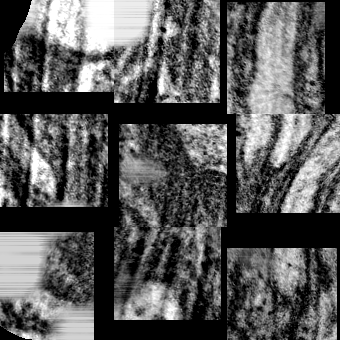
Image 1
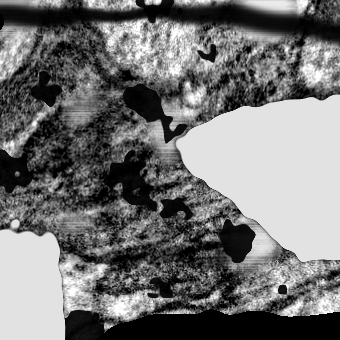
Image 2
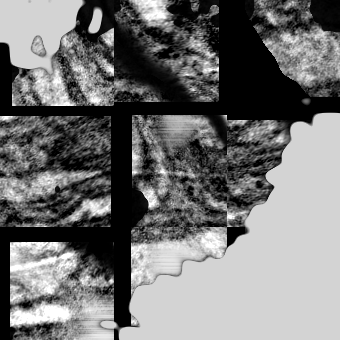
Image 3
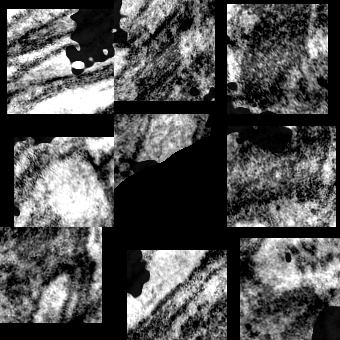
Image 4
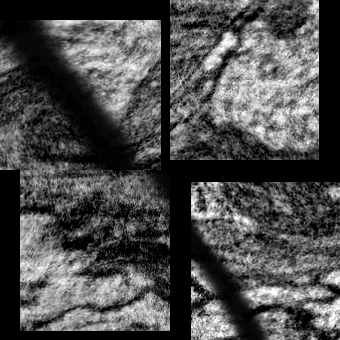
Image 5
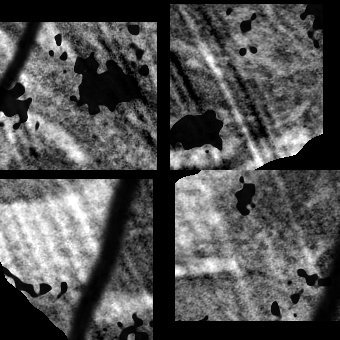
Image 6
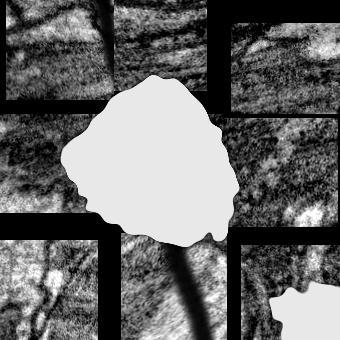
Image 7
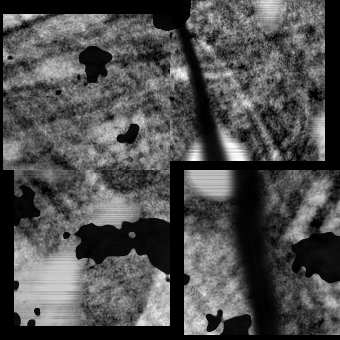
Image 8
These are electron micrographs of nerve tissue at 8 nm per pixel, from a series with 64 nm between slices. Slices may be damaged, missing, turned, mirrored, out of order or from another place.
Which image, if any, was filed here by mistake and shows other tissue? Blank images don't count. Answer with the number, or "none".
none

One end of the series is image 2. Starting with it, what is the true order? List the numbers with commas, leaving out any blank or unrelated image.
2, 5, 7, 8, 6, 3, 1, 4

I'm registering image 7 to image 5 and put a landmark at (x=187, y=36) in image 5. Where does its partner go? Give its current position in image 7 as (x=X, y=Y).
(x=89, y=304)

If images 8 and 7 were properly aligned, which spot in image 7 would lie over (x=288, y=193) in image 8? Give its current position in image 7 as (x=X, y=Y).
(x=321, y=221)

